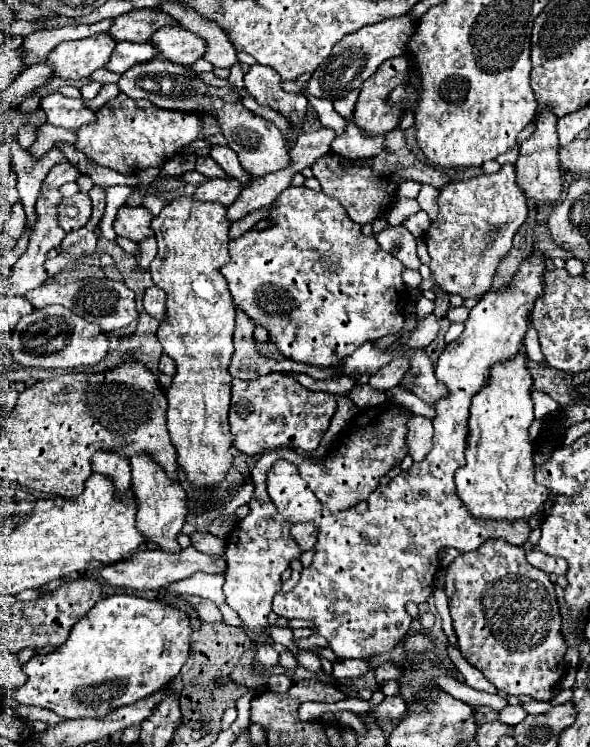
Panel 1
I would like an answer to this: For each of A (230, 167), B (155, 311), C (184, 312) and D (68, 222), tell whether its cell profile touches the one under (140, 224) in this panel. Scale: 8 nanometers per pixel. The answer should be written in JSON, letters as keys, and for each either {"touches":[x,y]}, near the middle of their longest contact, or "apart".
{"A":"apart","B":"apart","C":{"touches":[151,226]},"D":"apart"}

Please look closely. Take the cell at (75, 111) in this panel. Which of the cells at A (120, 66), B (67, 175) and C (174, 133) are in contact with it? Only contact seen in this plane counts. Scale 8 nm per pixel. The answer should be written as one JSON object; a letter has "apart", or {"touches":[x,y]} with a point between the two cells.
{"A":"apart","B":"apart","C":{"touches":[90,123]}}

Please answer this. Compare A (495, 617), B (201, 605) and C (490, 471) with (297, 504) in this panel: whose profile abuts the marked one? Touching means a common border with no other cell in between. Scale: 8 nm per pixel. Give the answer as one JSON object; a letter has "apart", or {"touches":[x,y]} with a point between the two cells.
{"A":{"touches":[495,537]},"B":"apart","C":{"touches":[465,448]}}

